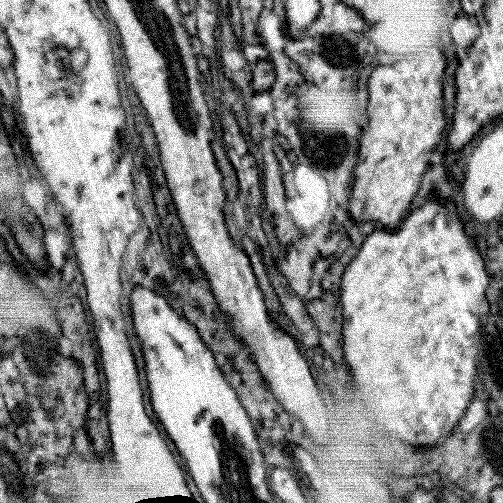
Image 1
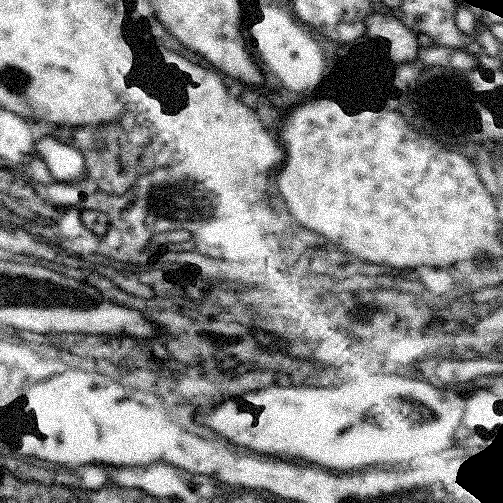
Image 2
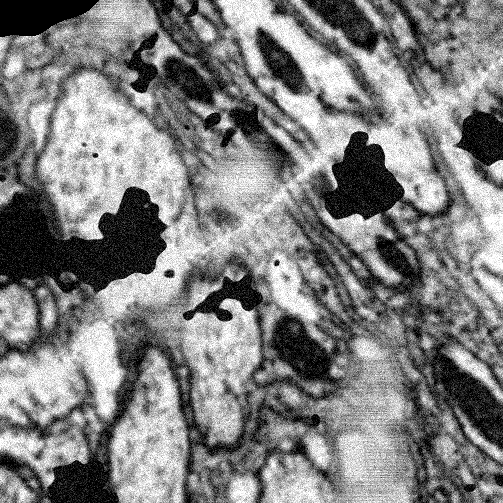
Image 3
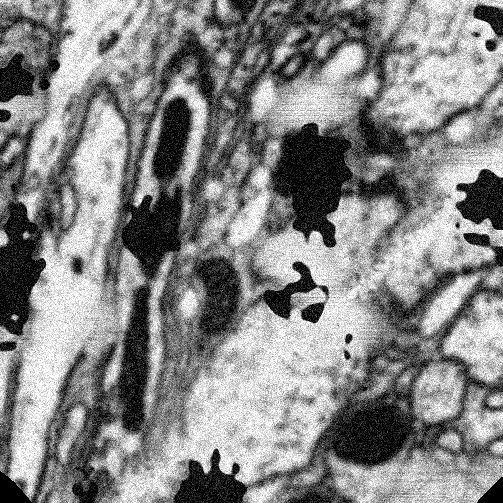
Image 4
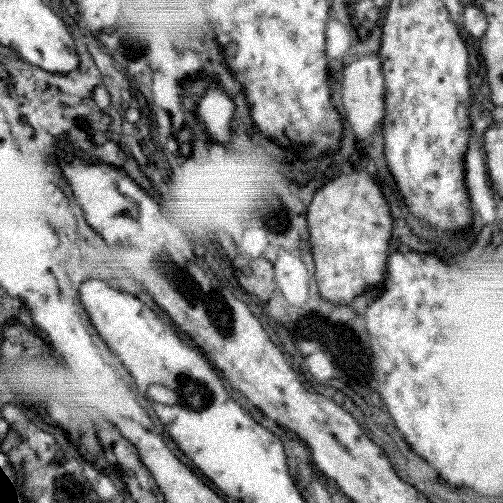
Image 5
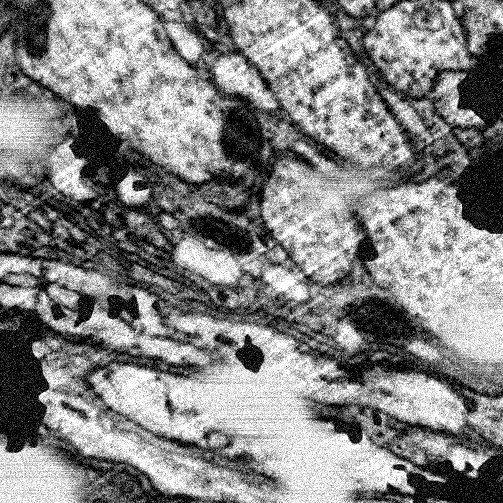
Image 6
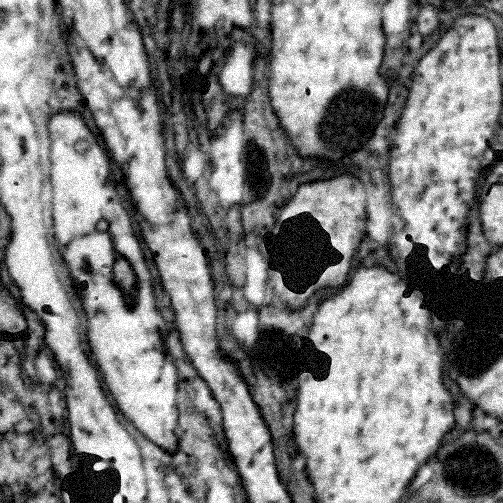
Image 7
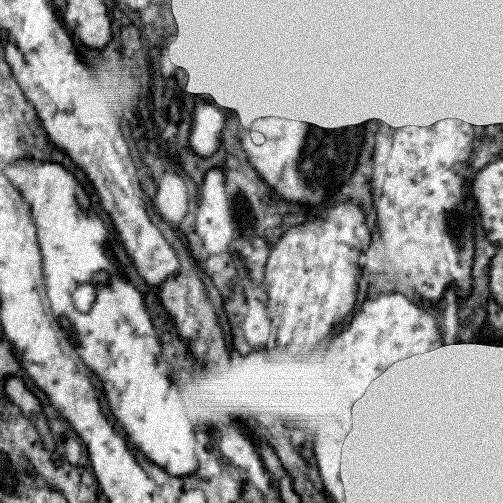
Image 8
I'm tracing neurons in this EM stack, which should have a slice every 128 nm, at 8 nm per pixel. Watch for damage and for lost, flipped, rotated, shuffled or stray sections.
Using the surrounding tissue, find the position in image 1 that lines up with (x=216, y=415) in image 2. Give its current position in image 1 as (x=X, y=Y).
(x=141, y=275)

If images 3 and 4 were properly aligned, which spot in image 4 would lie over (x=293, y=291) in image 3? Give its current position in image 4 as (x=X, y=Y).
(x=260, y=197)

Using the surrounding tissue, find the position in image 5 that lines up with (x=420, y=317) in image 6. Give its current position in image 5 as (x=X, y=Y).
(x=389, y=393)

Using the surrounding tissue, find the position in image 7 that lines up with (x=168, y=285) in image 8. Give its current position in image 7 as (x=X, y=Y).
(x=169, y=236)

